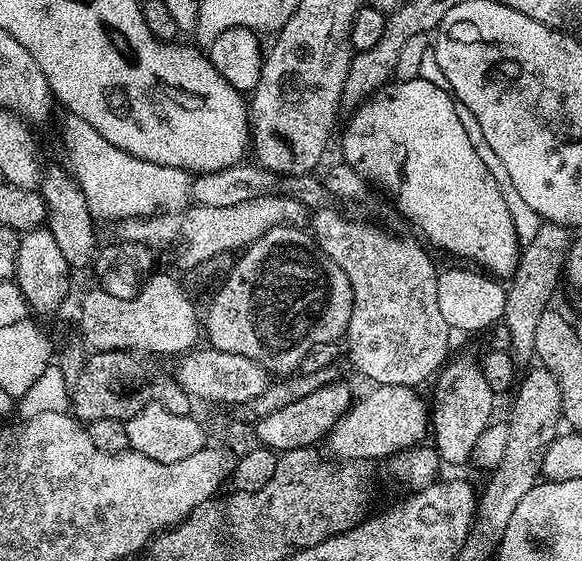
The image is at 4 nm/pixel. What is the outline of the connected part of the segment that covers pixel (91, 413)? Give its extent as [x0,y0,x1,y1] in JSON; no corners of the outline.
[71,351,194,423]

